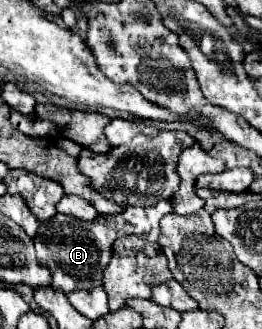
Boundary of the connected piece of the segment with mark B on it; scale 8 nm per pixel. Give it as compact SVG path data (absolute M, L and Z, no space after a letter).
M160 200L156 206L150 208L128 206L128 210L124 210L122 214L96 216L90 222L66 214L56 214L54 218L42 222L34 236L38 262L52 272L52 288L60 288L64 294L80 288L100 286L106 260L110 260L110 244L118 236L128 236L128 234L134 234L148 242L156 242L160 236L158 222L162 216L170 212L172 212L172 202Z

